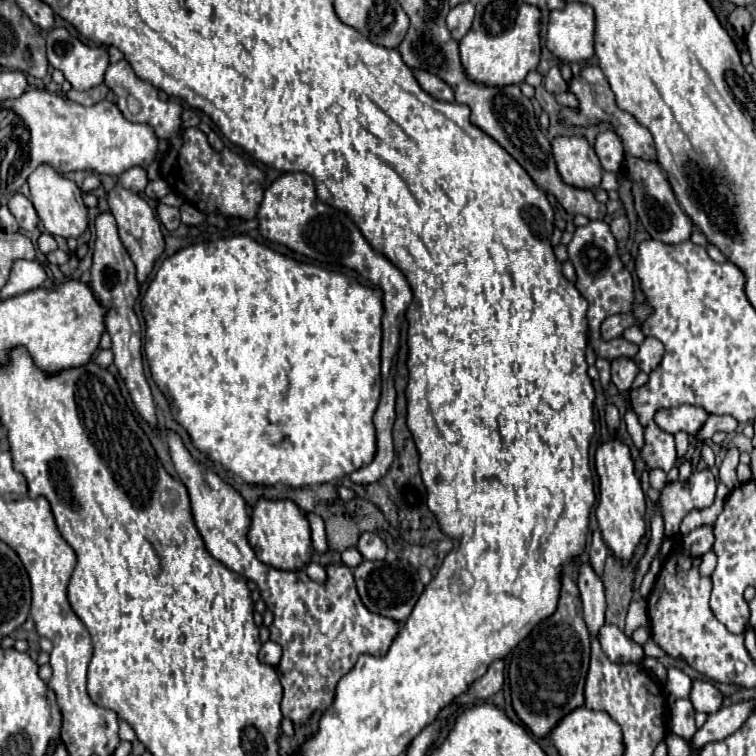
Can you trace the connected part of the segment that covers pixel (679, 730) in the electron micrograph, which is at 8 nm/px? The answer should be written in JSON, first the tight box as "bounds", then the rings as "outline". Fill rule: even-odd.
{"bounds":[670,700,696,740],"outline":[[[676,700],[670,706],[670,730],[686,740],[690,740],[696,732],[696,724],[694,724],[694,708],[690,704],[690,700]]]}

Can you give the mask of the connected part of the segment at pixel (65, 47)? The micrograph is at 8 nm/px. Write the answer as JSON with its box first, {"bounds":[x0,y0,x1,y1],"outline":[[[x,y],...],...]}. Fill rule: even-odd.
{"bounds":[46,28,108,90],"outline":[[[52,28],[46,36],[48,62],[58,68],[76,90],[90,90],[104,82],[108,52],[104,46],[90,48],[66,28]]]}

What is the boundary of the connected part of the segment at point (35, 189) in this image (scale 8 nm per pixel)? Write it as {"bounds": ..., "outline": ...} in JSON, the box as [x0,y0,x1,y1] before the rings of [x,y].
{"bounds":[28,166,88,238],"outline":[[[38,166],[30,176],[28,176],[28,186],[30,186],[30,202],[34,204],[40,222],[52,236],[62,236],[62,238],[78,238],[80,234],[86,232],[88,228],[88,208],[82,202],[82,192],[80,188],[54,172],[50,166]]]}

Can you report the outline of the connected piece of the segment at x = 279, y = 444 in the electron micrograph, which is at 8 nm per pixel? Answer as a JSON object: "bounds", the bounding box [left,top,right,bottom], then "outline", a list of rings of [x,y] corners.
{"bounds":[142,234,384,488],"outline":[[[239,234],[207,243],[196,242],[166,258],[142,298],[142,314],[146,320],[144,350],[150,362],[152,378],[164,396],[172,398],[170,407],[175,420],[188,430],[194,446],[212,462],[220,462],[226,470],[250,484],[286,484],[292,488],[332,482],[372,462],[376,454],[372,414],[376,412],[376,402],[380,402],[380,320],[384,314],[380,288],[362,286],[358,280],[340,272],[334,272],[332,276],[330,270],[298,262],[256,242],[247,234]]]}

